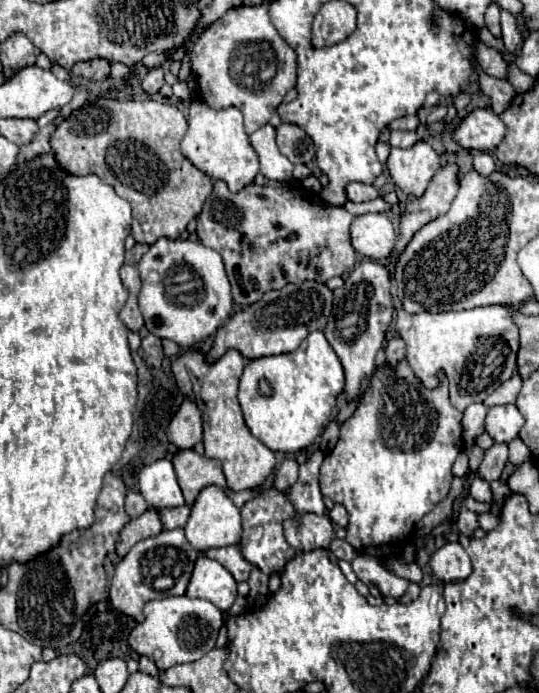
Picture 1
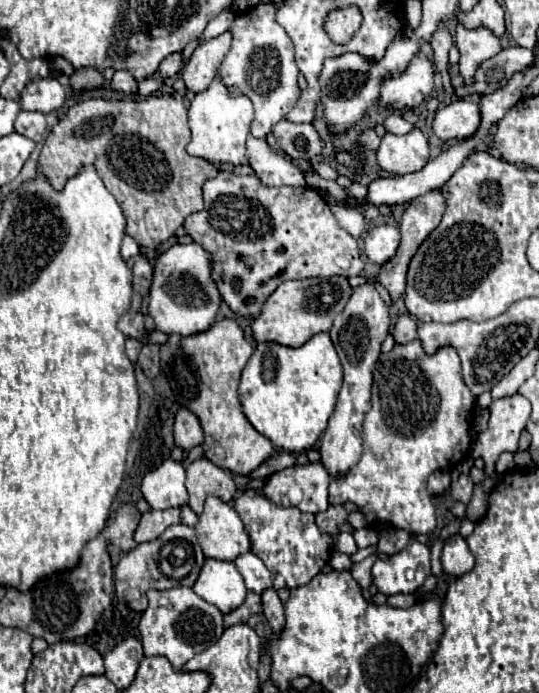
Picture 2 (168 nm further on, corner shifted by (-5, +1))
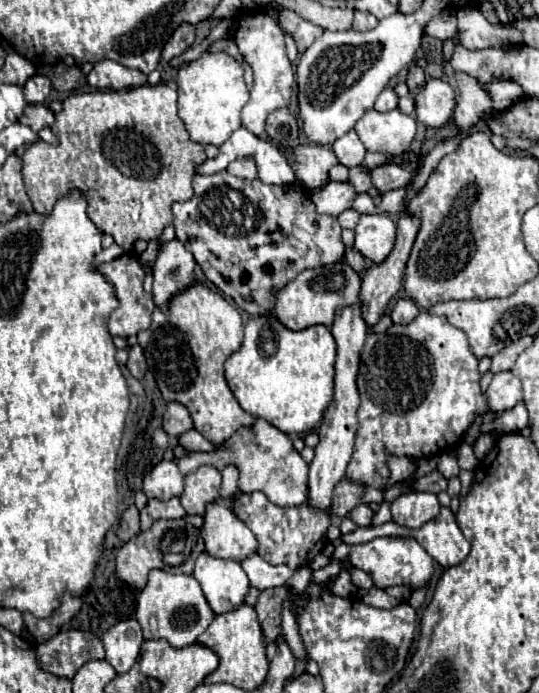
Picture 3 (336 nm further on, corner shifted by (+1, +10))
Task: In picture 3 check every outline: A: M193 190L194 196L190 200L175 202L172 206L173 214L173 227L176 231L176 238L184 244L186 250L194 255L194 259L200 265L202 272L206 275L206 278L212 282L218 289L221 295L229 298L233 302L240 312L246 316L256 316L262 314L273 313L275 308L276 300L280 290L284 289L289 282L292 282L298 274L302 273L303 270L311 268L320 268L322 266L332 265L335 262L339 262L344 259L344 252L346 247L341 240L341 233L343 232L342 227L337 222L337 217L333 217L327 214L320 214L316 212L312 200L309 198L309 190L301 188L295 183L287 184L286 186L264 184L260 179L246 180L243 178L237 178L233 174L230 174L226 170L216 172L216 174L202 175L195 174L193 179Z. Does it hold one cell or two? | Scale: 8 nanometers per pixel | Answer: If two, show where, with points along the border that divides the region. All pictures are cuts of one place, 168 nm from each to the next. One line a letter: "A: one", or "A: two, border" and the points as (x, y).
A: one

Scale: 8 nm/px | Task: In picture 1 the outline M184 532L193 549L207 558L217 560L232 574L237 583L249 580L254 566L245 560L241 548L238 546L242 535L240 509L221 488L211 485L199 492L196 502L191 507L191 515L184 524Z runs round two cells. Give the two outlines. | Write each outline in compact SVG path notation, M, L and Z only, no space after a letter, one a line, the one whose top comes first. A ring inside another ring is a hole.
M207 486L197 495L196 502L191 507L191 515L184 524L184 532L192 548L200 554L215 548L239 545L242 535L240 509L218 486Z
M238 545L207 550L203 555L207 556L207 558L212 558L212 560L217 560L219 564L223 565L232 574L237 583L247 582L254 568L250 562L245 560Z

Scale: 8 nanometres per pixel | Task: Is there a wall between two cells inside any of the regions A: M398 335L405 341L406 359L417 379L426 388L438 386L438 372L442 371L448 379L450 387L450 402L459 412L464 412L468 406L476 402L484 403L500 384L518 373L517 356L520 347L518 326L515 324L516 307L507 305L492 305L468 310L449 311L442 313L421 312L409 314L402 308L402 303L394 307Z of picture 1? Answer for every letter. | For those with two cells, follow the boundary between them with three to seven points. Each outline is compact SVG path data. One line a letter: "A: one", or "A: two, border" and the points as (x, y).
A: one

